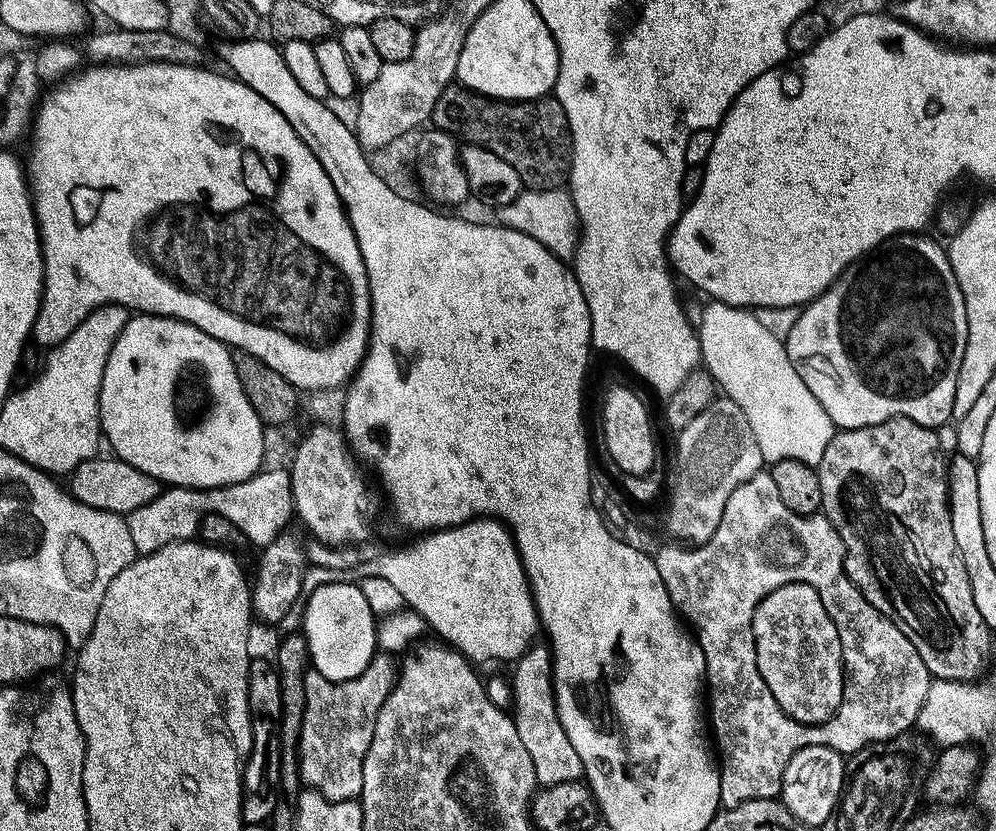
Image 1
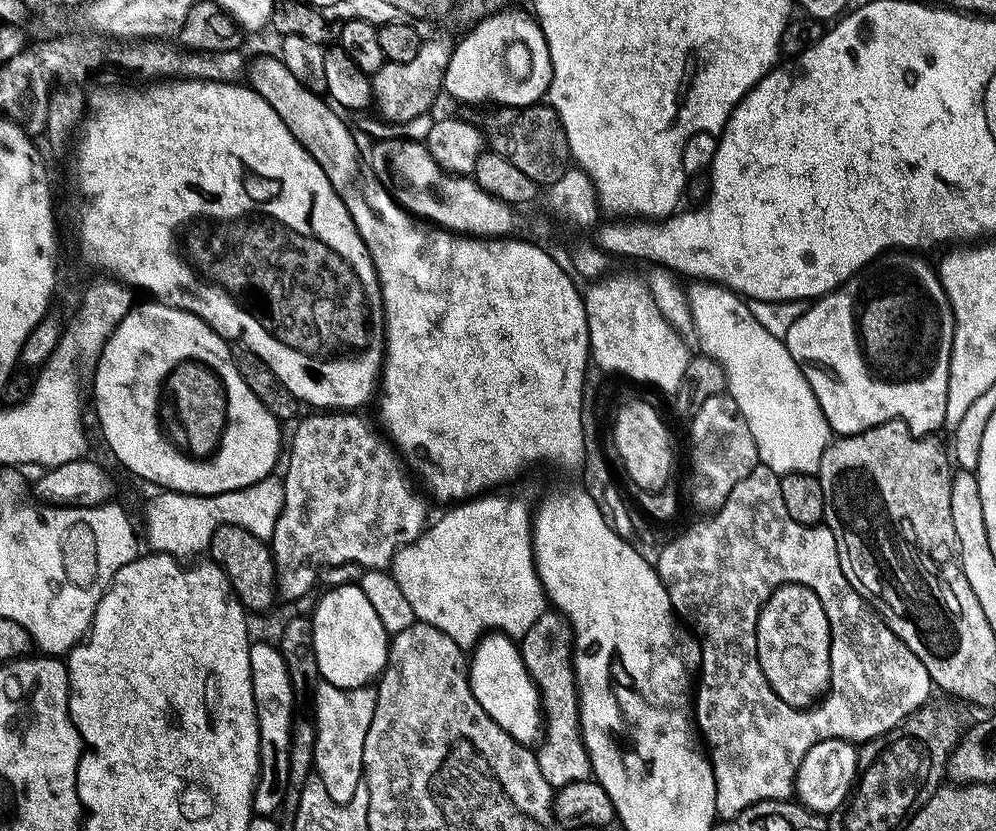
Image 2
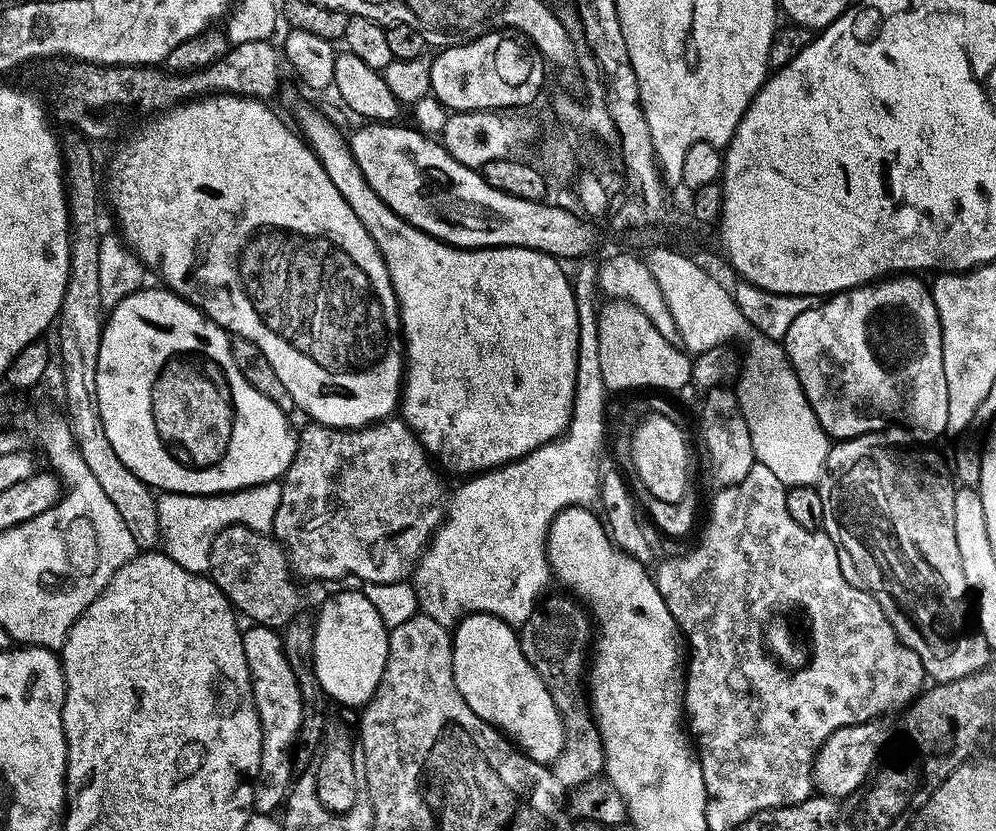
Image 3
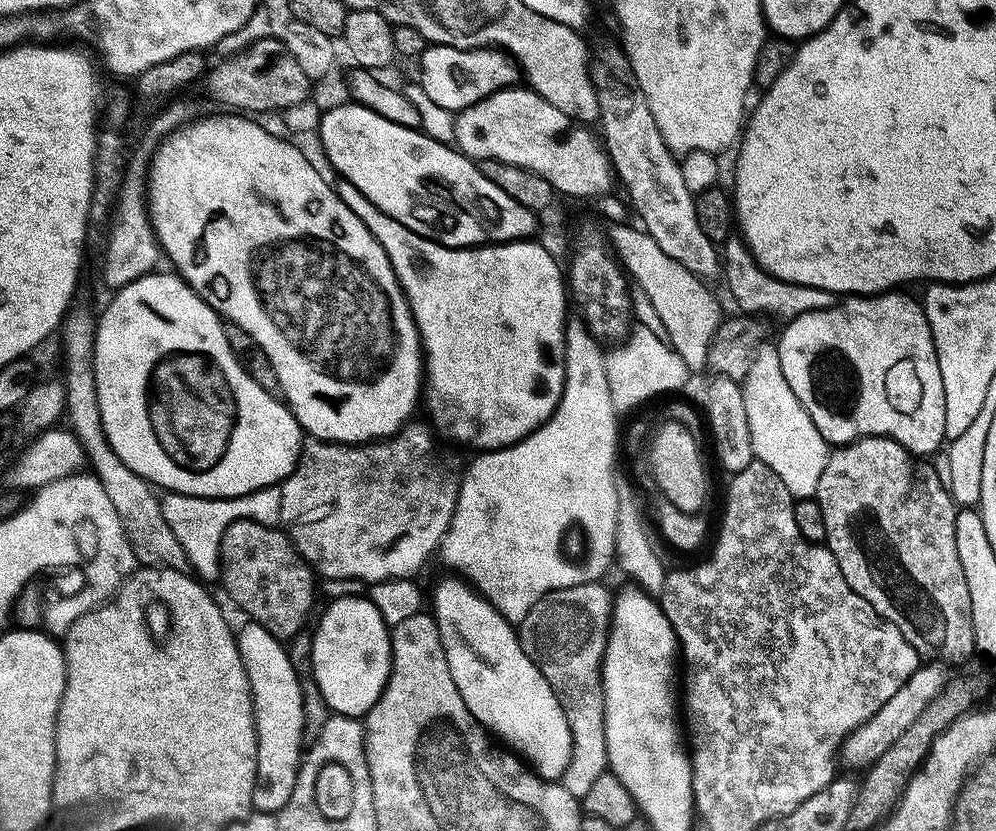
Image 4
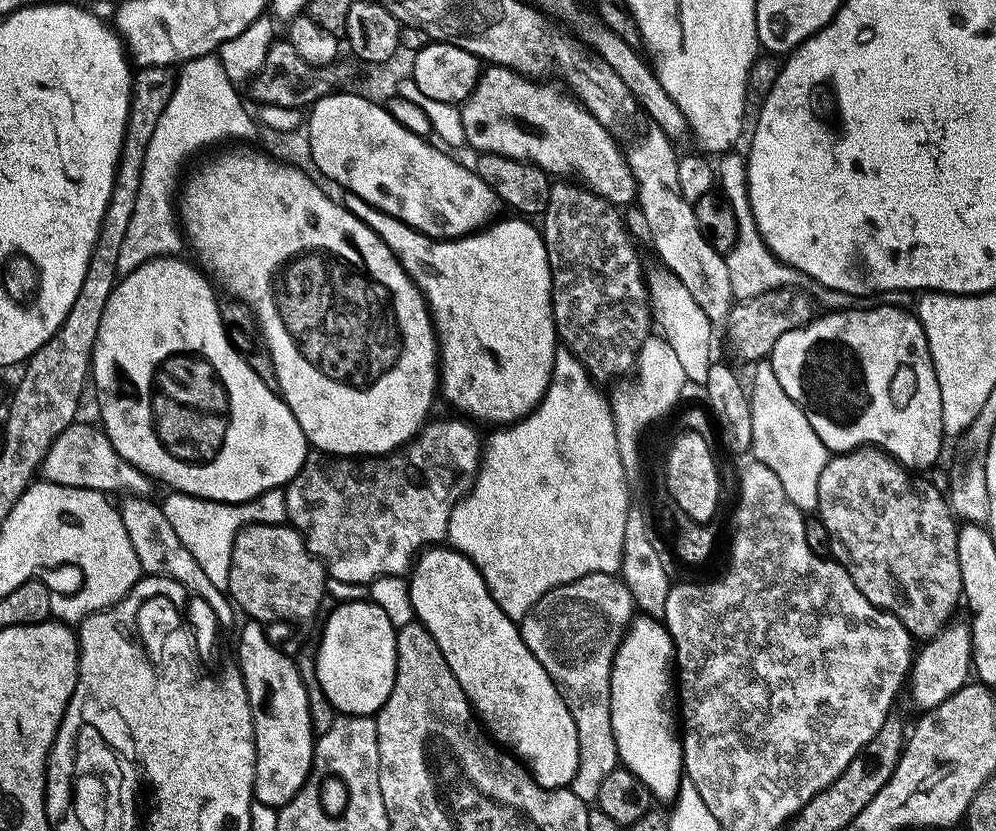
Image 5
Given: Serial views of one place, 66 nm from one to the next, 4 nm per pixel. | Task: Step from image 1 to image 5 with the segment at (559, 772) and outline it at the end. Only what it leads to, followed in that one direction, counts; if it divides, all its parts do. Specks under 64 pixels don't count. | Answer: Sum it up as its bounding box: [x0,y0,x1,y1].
[518,572,637,806]

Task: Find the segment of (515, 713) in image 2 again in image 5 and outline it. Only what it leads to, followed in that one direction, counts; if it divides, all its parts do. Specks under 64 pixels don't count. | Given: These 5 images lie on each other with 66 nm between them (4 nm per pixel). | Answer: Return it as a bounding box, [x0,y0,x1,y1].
[409,546,580,792]

